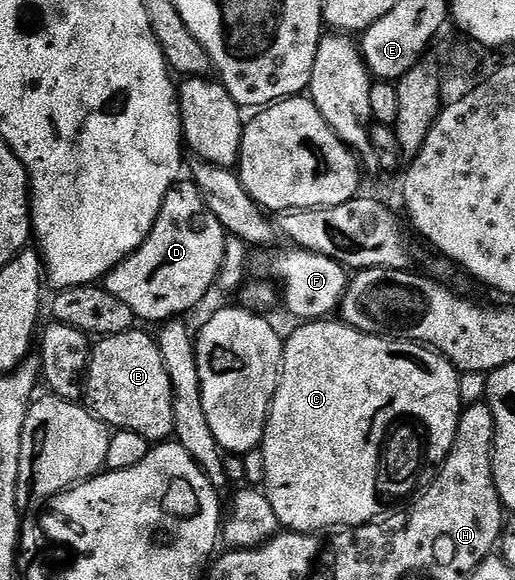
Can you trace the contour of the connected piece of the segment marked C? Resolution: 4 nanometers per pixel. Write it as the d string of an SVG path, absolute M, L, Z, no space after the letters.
M321 319L297 324L292 334L287 334L284 342L284 365L280 369L280 382L268 412L268 426L264 432L264 439L260 446L262 455L266 459L266 479L264 485L270 503L274 507L274 515L278 515L281 526L293 533L314 533L321 531L336 531L341 527L365 525L375 517L381 516L381 502L376 492L376 472L380 462L380 447L384 443L394 423L401 419L415 419L422 426L426 434L426 457L433 466L439 467L450 455L456 445L456 432L460 426L462 402L460 399L460 373L455 365L451 365L441 353L430 349L426 345L418 345L415 341L397 341L387 337L379 337L373 333L363 333L352 325L345 325L340 319Z

